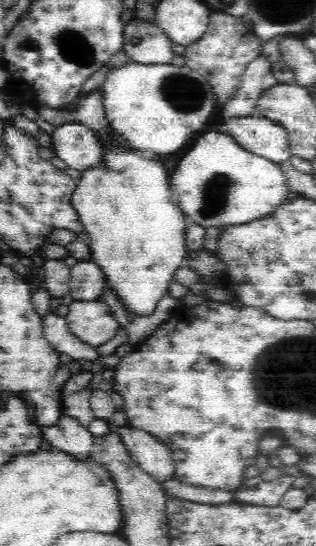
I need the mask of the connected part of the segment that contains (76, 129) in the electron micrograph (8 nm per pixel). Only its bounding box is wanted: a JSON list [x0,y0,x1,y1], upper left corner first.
[52,122,104,171]

